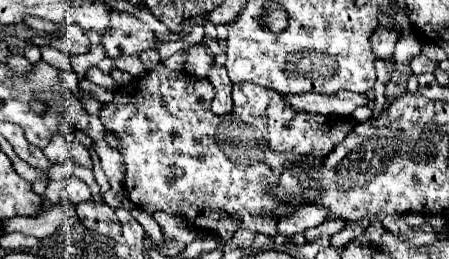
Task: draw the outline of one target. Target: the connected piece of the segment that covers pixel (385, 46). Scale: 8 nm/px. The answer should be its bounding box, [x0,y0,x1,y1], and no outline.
[369,28,397,56]

